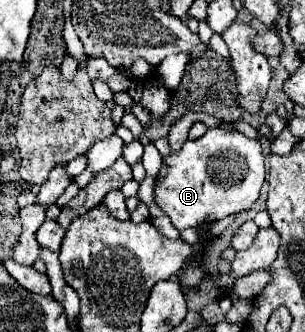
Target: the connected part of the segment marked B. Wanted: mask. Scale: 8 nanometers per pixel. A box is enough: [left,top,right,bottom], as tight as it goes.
[155,128,265,230]

